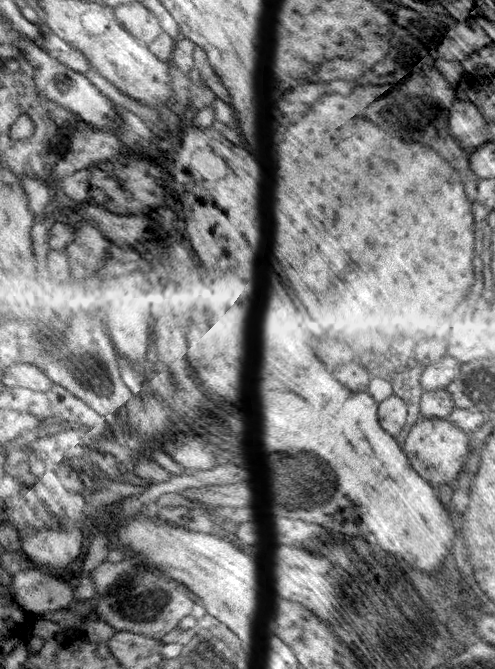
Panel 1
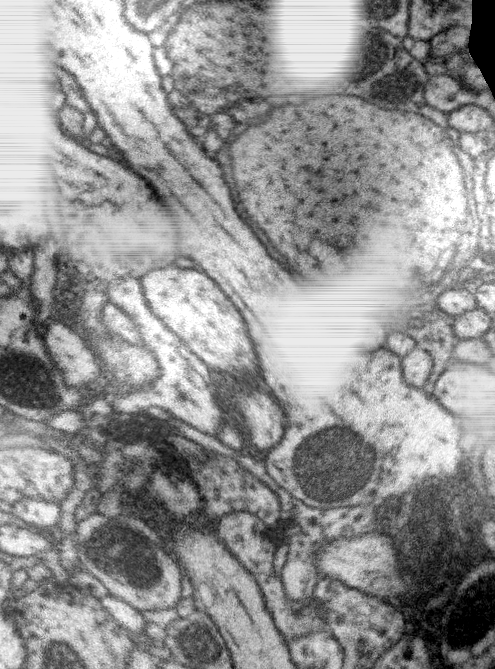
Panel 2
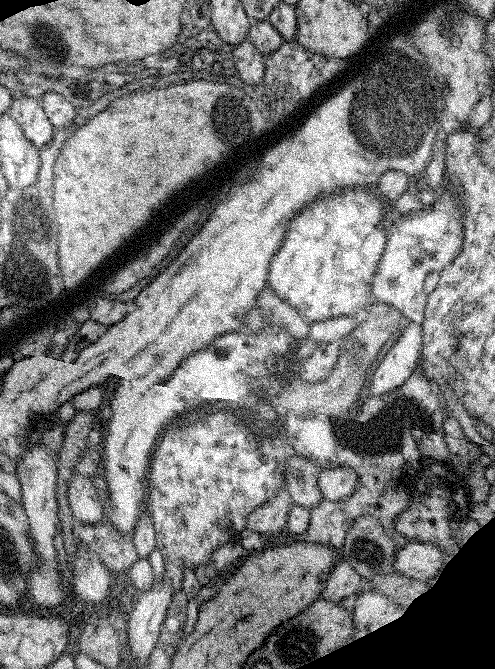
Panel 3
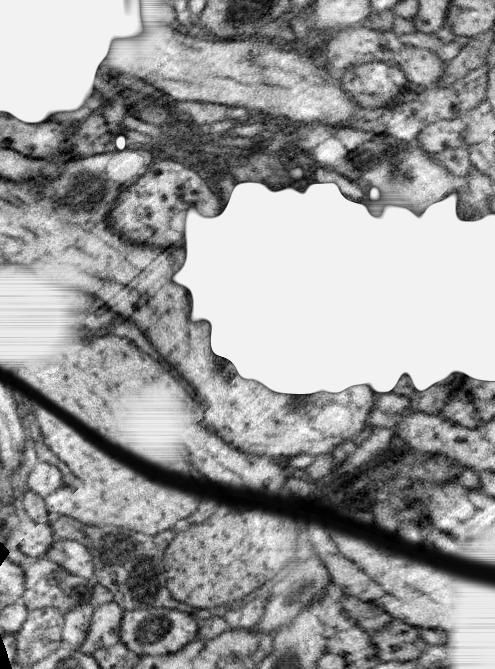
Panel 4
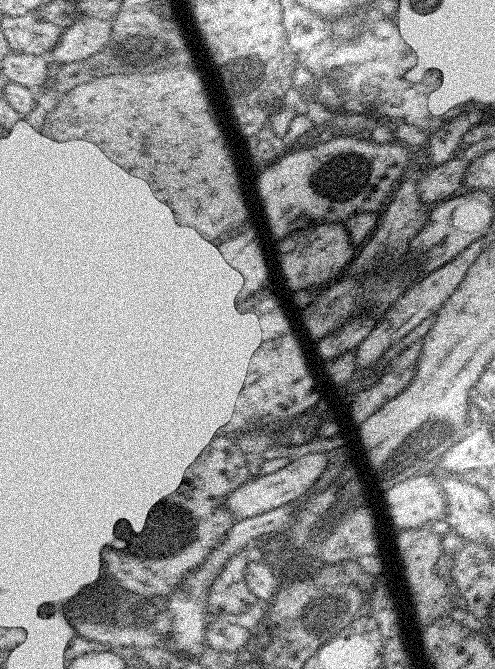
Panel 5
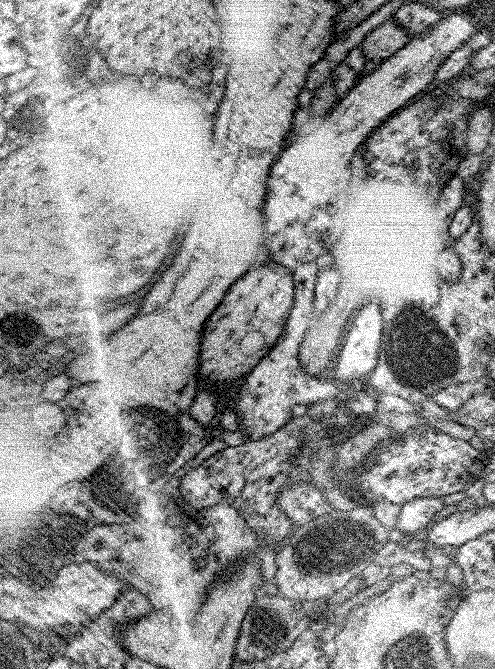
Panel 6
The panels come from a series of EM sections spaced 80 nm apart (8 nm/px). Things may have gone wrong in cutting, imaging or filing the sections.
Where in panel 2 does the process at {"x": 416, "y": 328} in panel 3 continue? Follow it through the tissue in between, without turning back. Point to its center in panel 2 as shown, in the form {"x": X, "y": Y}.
{"x": 65, "y": 346}

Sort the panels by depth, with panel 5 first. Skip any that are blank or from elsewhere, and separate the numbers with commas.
5, 4, 1, 2, 6, 3

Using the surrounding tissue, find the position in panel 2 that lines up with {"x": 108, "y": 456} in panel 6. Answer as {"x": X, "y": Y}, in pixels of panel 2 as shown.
{"x": 365, "y": 438}

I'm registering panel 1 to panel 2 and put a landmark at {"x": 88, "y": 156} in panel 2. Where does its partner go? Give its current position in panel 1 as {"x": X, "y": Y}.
{"x": 214, "y": 133}

